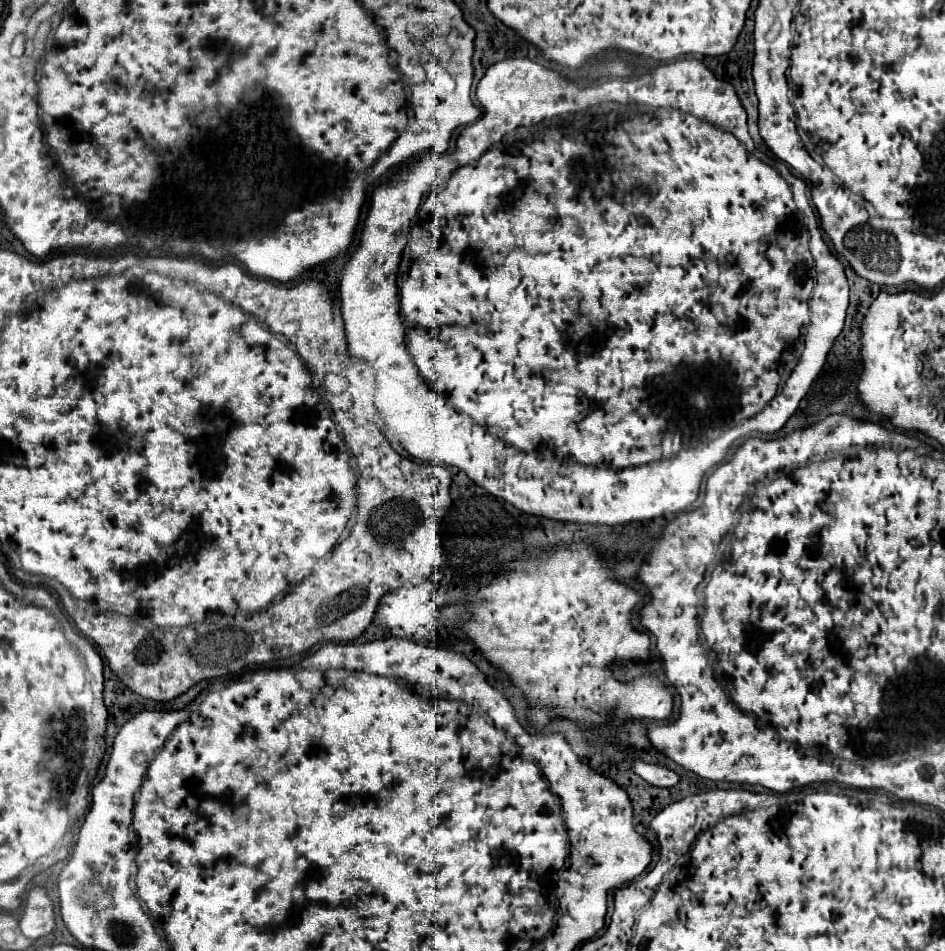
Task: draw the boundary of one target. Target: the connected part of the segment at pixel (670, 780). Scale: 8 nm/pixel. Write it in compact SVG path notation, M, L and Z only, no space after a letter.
M633 762L633 770L635 770L635 774L639 774L643 780L647 780L653 786L673 788L679 782L679 776L675 772L671 772L669 768L663 768L663 766Z

